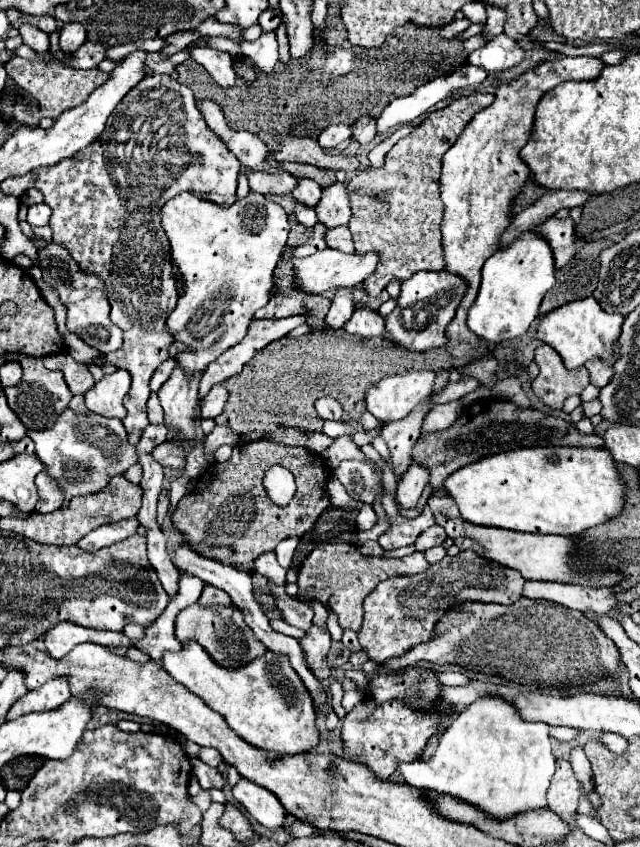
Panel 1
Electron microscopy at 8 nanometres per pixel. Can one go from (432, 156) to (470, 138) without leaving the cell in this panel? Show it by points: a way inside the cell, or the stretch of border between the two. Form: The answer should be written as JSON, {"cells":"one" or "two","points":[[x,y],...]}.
{"cells":"two","points":[[441,195],[442,158],[444,154],[456,142],[462,130],[468,125],[468,122],[480,110],[487,108],[490,104]]}

